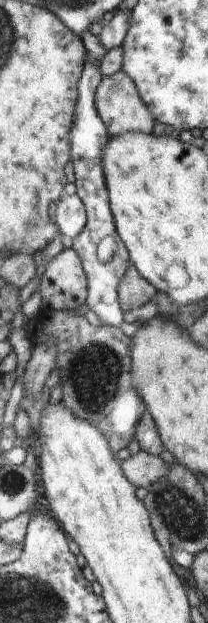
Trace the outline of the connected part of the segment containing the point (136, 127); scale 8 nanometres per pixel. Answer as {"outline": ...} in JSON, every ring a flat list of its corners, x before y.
{"outline":[[123,70,101,77,101,84,97,87,96,106,102,123,104,123,111,137,124,135,124,133,150,134,155,126,156,121,150,115,150,111,145,103,142,103,132,77,128,77]]}

